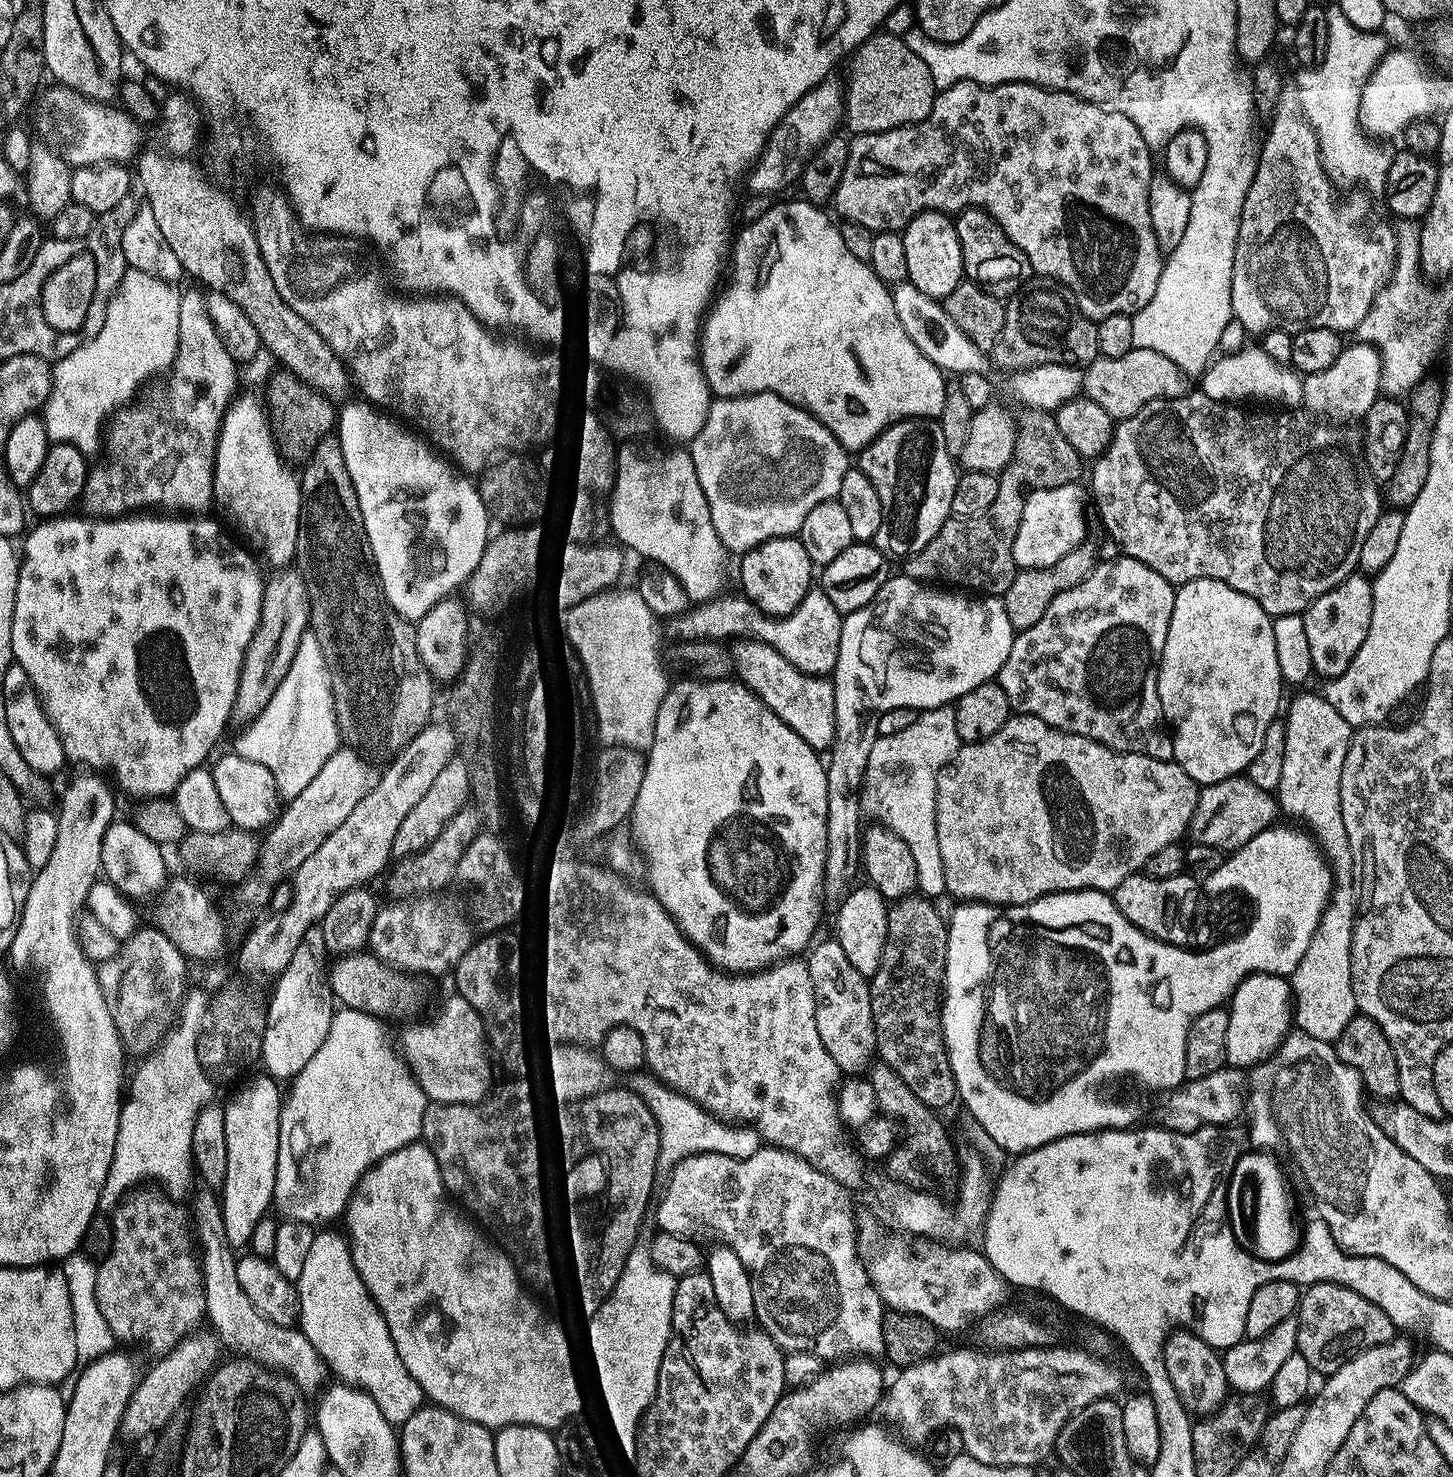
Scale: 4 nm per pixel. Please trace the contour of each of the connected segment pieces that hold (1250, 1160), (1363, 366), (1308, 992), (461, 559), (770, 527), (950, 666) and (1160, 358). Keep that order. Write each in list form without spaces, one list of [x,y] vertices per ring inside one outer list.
[[[1251,1150],[1243,1153],[1236,1162],[1235,1169],[1228,1184],[1228,1212],[1232,1223],[1232,1232],[1242,1245],[1249,1243],[1244,1232],[1244,1213],[1241,1208],[1241,1196],[1245,1184],[1240,1180],[1242,1172],[1252,1172],[1255,1179],[1252,1184],[1255,1190],[1255,1206],[1252,1215],[1254,1221],[1254,1246],[1252,1250],[1260,1260],[1280,1261],[1291,1256],[1299,1248],[1302,1239],[1302,1228],[1298,1226],[1294,1216],[1294,1204],[1288,1190],[1286,1176],[1279,1162],[1266,1150]]]
[[[1355,343],[1344,347],[1331,366],[1326,366],[1326,370],[1318,370],[1318,374],[1303,377],[1302,404],[1309,408],[1305,408],[1309,413],[1320,418],[1359,417],[1381,395],[1380,353],[1370,344]]]
[[[1336,856],[1330,861],[1331,895],[1314,930],[1314,938],[1310,938],[1310,946],[1306,946],[1302,962],[1298,962],[1290,977],[1295,1027],[1310,1034],[1310,1038],[1329,1042],[1336,1041],[1349,1021],[1358,1014],[1350,974],[1350,942],[1358,892],[1354,887],[1349,861],[1345,860]]]
[[[367,402],[352,403],[345,403],[339,409],[338,432],[340,428],[340,456],[356,495],[355,511],[362,525],[362,536],[388,607],[401,618],[419,622],[447,595],[450,584],[458,576],[465,577],[479,562],[490,538],[490,517],[477,485],[473,481],[471,484],[468,480],[459,480],[457,469],[437,455],[419,435],[411,436],[403,423]]]
[[[755,392],[749,396],[737,396],[731,401],[732,409],[728,412],[728,421],[724,424],[724,440],[728,443],[728,453],[724,456],[724,468],[722,464],[722,484],[726,489],[727,499],[732,499],[732,532],[736,535],[736,540],[741,544],[741,549],[756,550],[761,545],[767,544],[769,540],[783,540],[797,535],[796,532],[808,520],[808,515],[815,513],[821,504],[835,501],[839,497],[840,491],[844,488],[844,481],[849,475],[848,459],[850,453],[847,448],[843,448],[838,442],[838,438],[826,427],[817,416],[811,412],[800,408],[796,404],[791,404],[787,397],[779,396],[773,392]]]
[[[895,580],[891,581],[883,597],[884,609],[876,624],[870,625],[860,636],[860,673],[856,680],[835,681],[836,731],[830,756],[840,760],[840,764],[848,764],[847,787],[852,790],[865,787],[868,763],[872,761],[870,750],[878,735],[881,713],[899,708],[940,708],[959,700],[962,694],[974,690],[975,686],[995,679],[1009,657],[1016,633],[1001,597],[982,599],[940,586],[929,586],[919,580]]]
[[[1133,347],[1121,356],[1109,355],[1107,358],[1097,358],[1093,364],[1087,365],[1084,372],[1083,387],[1087,399],[1098,402],[1115,421],[1131,421],[1138,410],[1142,410],[1155,400],[1173,400],[1186,396],[1190,391],[1189,377],[1174,362],[1161,352],[1149,348]]]

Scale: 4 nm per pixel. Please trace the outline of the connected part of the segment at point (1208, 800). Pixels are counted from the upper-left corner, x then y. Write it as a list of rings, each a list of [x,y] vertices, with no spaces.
[[[1247,775],[1222,777],[1213,784],[1200,788],[1200,797],[1192,815],[1190,836],[1195,843],[1221,848],[1225,854],[1231,854],[1241,848],[1250,838],[1265,832],[1277,823],[1278,800],[1262,786],[1255,785]]]

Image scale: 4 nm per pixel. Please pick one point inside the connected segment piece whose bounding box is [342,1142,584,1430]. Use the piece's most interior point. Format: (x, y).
(478, 1346)

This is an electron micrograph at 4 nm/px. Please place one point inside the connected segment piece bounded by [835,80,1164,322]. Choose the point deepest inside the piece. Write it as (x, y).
(1069, 181)

